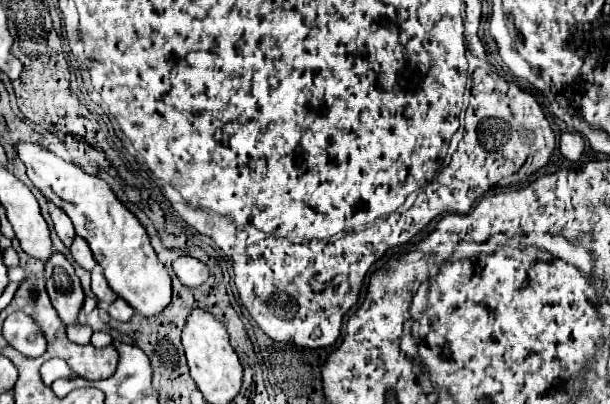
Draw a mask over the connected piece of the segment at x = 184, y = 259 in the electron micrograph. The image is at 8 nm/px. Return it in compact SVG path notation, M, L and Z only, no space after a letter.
M181 255L173 263L173 271L175 271L177 279L187 287L199 287L211 277L209 267L203 261L191 257L191 255Z

